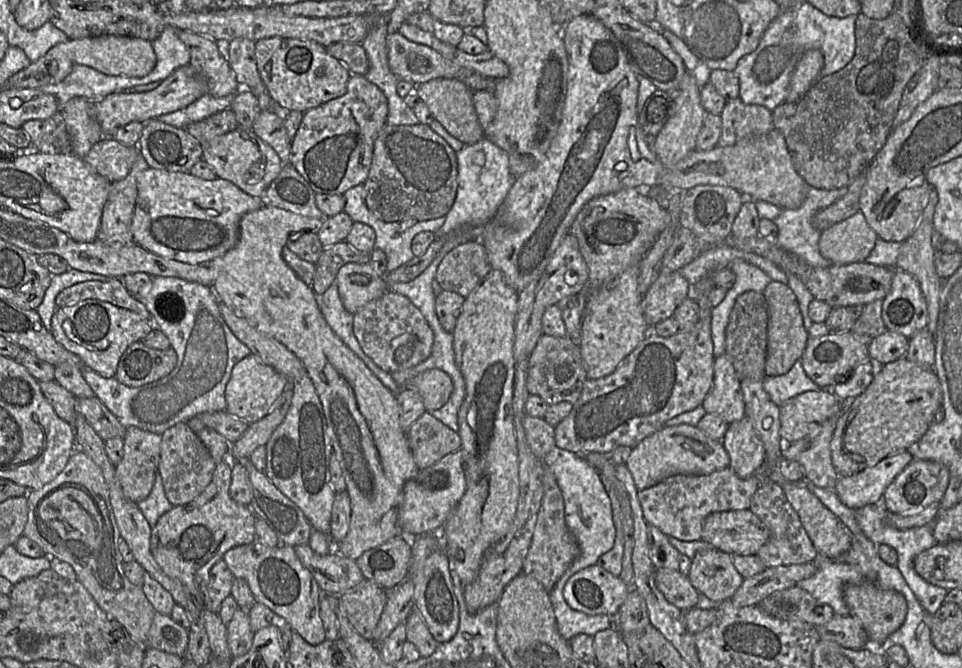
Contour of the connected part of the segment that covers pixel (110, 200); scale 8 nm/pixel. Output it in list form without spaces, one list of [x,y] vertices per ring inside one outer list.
[[[139,153],[129,174],[122,180],[111,182],[101,216],[98,239],[109,244],[133,243],[131,222],[138,195],[137,176],[149,167]]]

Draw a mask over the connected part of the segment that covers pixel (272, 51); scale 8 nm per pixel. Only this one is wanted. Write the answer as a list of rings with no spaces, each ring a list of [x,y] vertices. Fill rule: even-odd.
[[[282,37],[261,39],[255,42],[255,57],[260,78],[275,105],[274,111],[304,113],[347,91],[350,71],[315,41]]]

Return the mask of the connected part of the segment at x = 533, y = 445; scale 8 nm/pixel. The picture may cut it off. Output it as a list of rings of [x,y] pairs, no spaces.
[[[528,415],[524,416],[523,428],[533,454],[542,462],[545,456],[556,447],[555,428],[543,418]]]

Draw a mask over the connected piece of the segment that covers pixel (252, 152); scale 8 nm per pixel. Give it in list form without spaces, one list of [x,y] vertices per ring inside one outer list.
[[[237,127],[219,136],[203,147],[202,160],[214,171],[216,176],[228,180],[246,194],[260,197],[262,192],[278,176],[282,162],[275,150],[263,142],[252,129]]]

